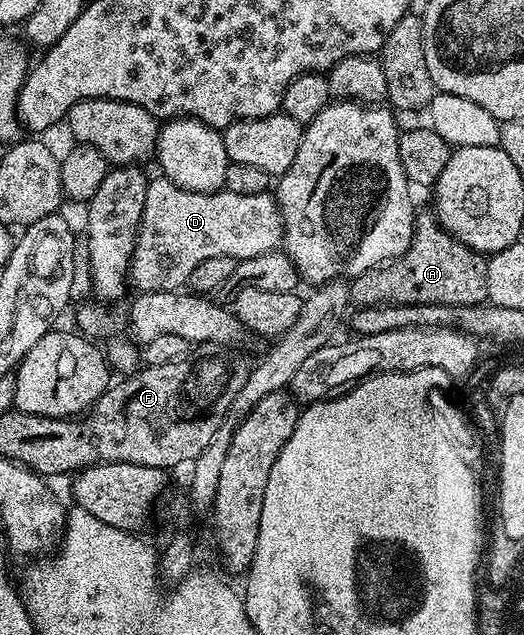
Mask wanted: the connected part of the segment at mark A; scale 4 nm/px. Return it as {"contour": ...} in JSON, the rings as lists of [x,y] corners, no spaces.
{"contour":[[[420,212],[415,219],[411,246],[400,257],[367,269],[350,282],[350,304],[369,305],[481,305],[487,301],[489,271],[487,257],[465,247],[452,233],[446,233],[434,212]]]}

